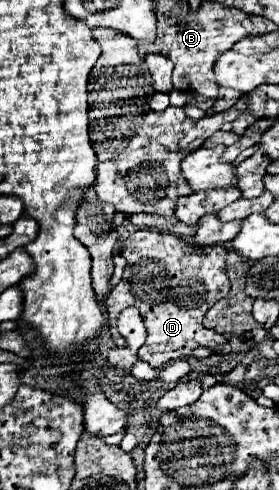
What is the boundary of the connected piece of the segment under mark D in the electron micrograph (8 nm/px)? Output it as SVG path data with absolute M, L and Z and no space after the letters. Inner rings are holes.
M138 230L122 242L120 254L128 260L128 264L122 282L108 294L108 324L110 328L116 328L118 314L128 306L136 306L140 310L148 332L146 344L138 350L140 360L160 368L166 362L188 358L190 350L198 346L208 346L216 354L230 352L224 336L202 326L204 314L230 292L224 246L194 246L172 234Z

